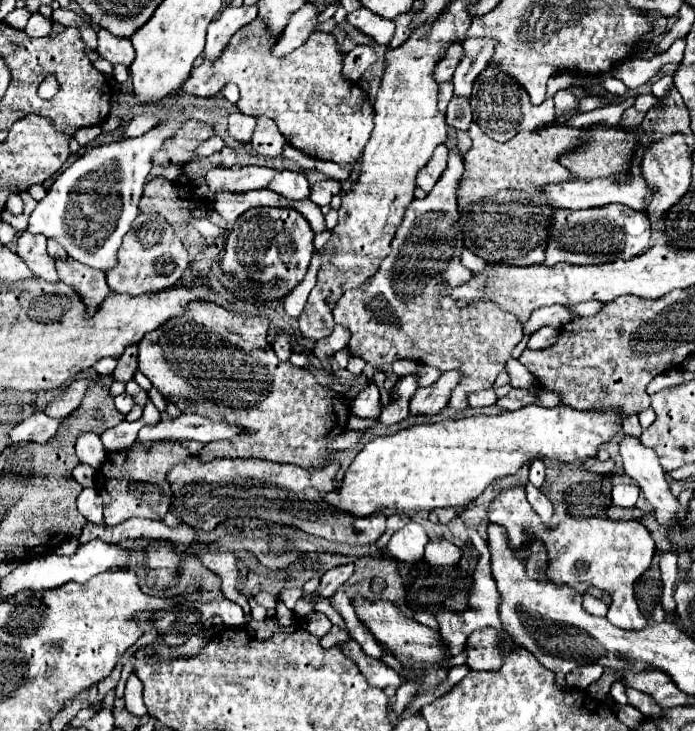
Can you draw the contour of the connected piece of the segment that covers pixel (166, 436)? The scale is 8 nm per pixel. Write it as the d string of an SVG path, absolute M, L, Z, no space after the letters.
M181 413L175 419L163 419L155 425L145 425L139 431L139 441L199 441L209 443L213 439L229 439L241 429L229 423L215 423L201 415Z

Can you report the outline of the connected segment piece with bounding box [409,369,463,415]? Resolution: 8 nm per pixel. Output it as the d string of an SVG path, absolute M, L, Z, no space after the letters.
M453 369L453 371L445 371L441 379L433 383L433 387L419 387L409 403L411 415L439 413L449 403L449 395L461 383L461 379L463 379L461 371Z

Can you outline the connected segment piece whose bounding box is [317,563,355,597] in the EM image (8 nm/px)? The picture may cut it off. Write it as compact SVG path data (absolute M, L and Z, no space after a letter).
M345 563L345 565L337 565L333 569L329 569L323 577L321 577L321 585L317 587L317 593L323 597L331 597L333 591L337 591L353 573L355 565L353 563Z

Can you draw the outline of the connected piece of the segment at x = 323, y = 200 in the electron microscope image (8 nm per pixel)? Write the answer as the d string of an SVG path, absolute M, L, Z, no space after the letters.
M327 177L327 179L323 179L323 181L319 181L311 187L309 199L313 203L317 203L319 207L323 207L323 205L329 205L331 197L339 195L339 193L341 193L341 181L333 179L333 177Z

